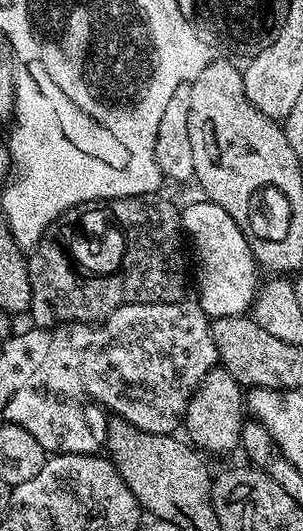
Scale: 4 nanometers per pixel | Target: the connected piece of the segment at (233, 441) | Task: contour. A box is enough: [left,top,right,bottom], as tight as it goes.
[184,367,245,453]

